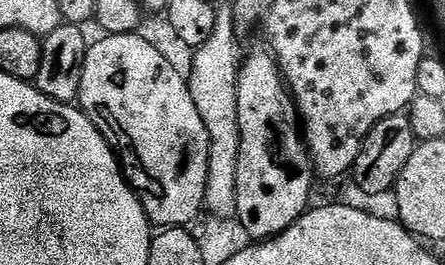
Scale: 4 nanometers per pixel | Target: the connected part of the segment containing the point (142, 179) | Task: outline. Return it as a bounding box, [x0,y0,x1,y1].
[79,34,210,229]

